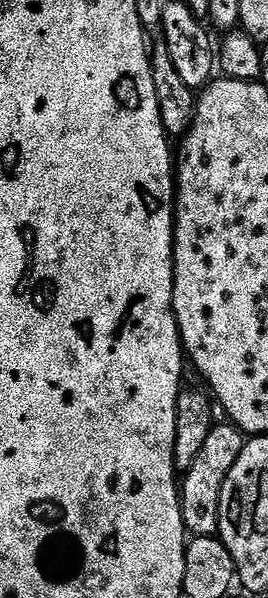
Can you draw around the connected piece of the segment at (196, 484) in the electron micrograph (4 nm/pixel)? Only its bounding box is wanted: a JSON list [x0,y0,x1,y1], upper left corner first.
[180,422,247,537]

